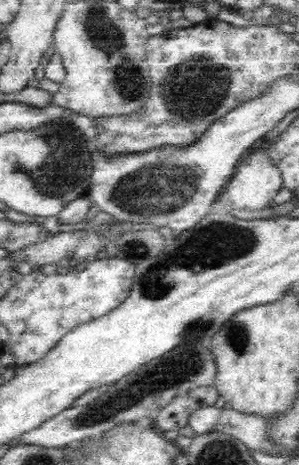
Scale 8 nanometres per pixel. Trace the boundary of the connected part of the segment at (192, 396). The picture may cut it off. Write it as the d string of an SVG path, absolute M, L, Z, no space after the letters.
M200 387L192 389L178 396L162 410L154 415L150 422L161 432L178 430L187 425L187 416L191 410L203 406L203 404L214 404L218 390L215 387Z

